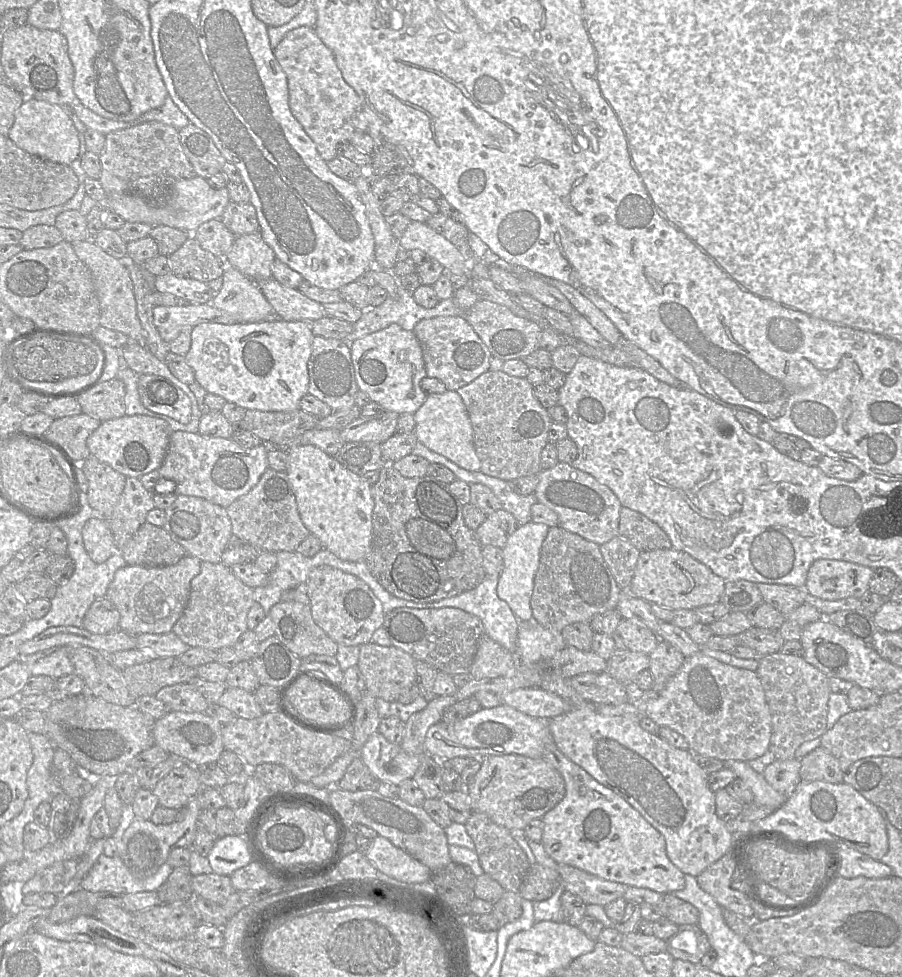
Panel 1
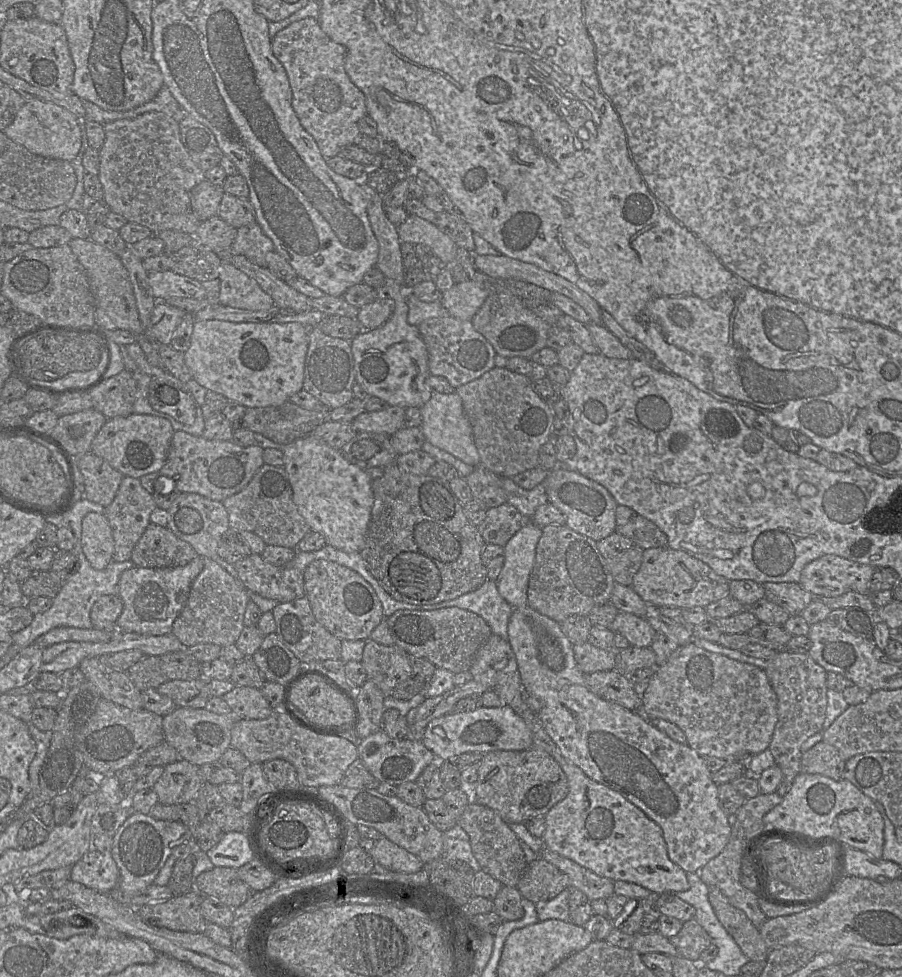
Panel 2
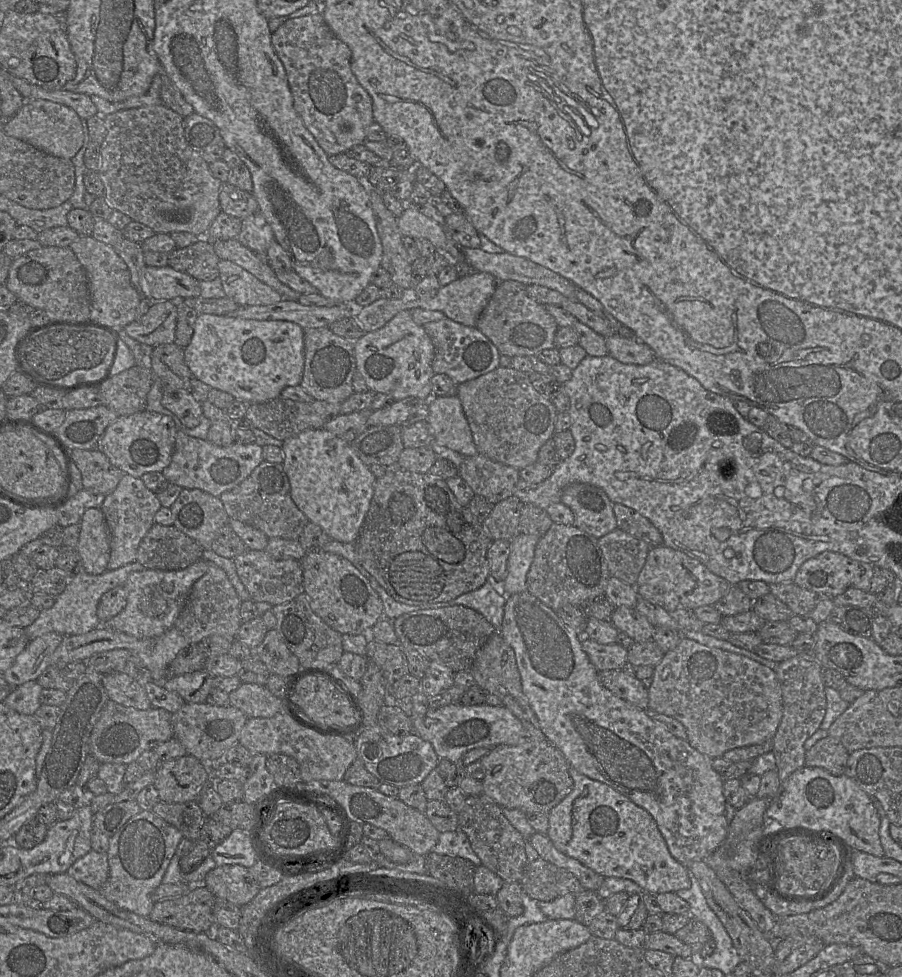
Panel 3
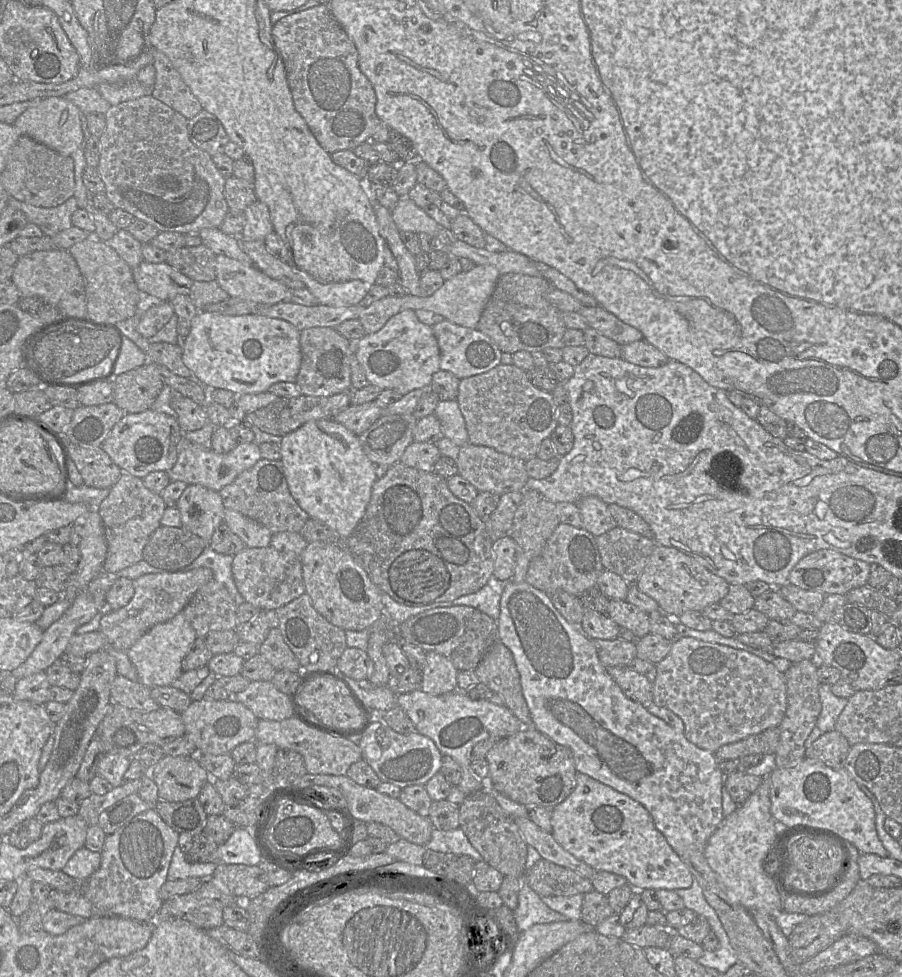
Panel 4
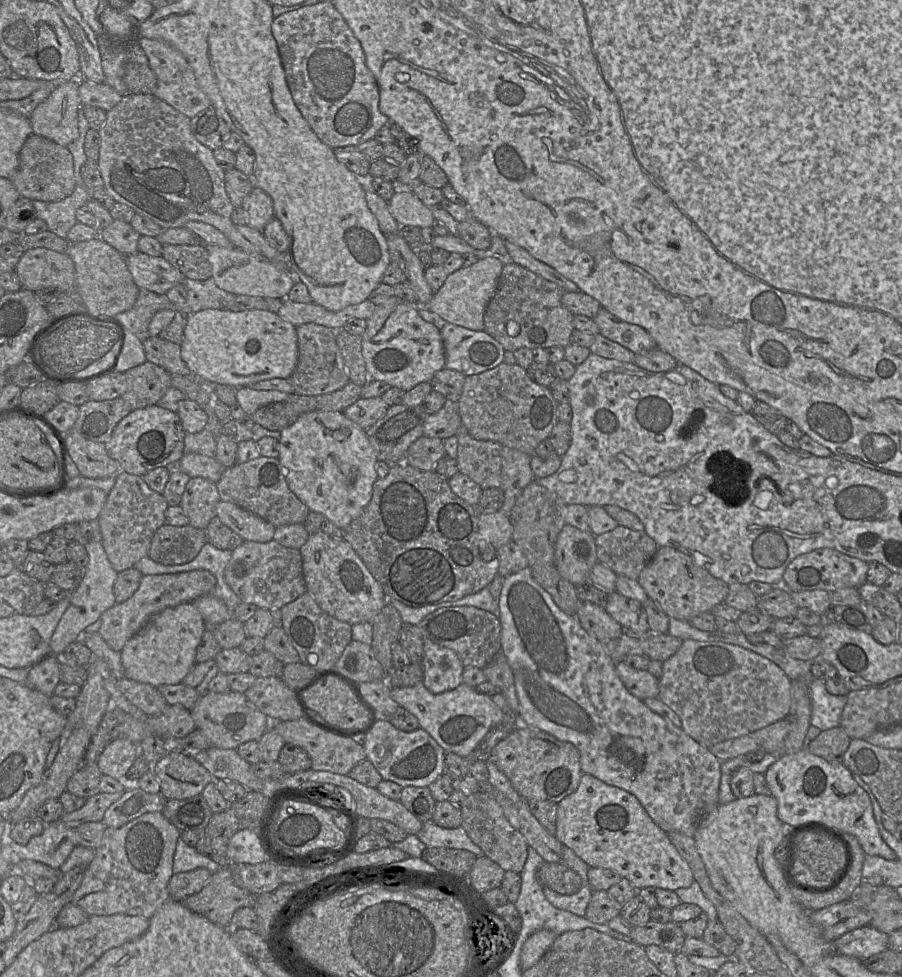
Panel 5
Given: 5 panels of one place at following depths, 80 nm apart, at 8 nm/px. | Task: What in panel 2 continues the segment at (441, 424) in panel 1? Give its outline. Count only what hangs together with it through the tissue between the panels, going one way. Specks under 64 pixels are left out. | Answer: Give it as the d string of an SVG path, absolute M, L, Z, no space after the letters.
M455 391L450 394L433 392L421 407L421 429L427 442L444 450L471 466L480 465L480 455L474 443L473 428L465 413L463 402Z

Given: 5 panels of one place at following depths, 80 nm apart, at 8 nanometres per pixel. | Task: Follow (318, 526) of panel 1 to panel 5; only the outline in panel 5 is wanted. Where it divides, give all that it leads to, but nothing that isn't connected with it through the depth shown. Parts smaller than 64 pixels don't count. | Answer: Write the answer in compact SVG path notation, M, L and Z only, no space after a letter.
M341 411L308 412L283 429L279 441L279 461L284 467L289 488L299 500L310 511L322 513L341 529L345 529L368 505L372 498L374 482L378 479L378 459L366 431Z

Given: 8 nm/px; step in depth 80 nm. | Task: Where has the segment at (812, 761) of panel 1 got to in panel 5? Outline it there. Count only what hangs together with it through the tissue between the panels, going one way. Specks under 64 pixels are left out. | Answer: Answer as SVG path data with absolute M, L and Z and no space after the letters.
M835 727L821 731L806 747L807 750L833 764L843 764L844 755L851 738L843 728Z

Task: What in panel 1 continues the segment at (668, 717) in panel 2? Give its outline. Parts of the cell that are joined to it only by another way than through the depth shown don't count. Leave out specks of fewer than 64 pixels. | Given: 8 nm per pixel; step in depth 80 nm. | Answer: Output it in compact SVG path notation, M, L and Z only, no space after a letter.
M702 652L696 653L689 658L685 658L679 671L668 681L664 689L659 694L652 692L651 689L645 692L644 701L632 704L644 705L644 713L654 723L656 723L659 727L668 727L680 734L688 743L688 751L691 751L693 754L702 755L708 758L716 758L720 761L748 762L761 757L765 752L769 751L772 734L772 720L765 693L757 674L753 671L726 665L714 658L706 656Z

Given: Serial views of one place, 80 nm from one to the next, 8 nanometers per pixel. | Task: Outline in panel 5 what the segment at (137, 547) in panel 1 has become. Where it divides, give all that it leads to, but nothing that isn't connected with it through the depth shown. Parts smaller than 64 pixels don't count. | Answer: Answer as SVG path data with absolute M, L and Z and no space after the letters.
M163 524L152 537L148 557L163 565L192 561L207 542L205 530L191 525Z

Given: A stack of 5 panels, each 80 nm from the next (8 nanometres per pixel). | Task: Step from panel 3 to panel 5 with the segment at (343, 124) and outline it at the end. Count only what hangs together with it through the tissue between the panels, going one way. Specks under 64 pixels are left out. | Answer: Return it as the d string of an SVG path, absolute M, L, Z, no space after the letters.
M318 2L281 14L280 16L273 19L271 24L271 32L277 44L288 87L290 89L294 102L314 133L324 144L326 144L331 149L344 146L357 146L367 140L373 139L376 133L383 126L390 123L390 119L379 110L378 83L374 74L367 65L363 48L361 47L359 40L354 35L353 31L333 2Z

